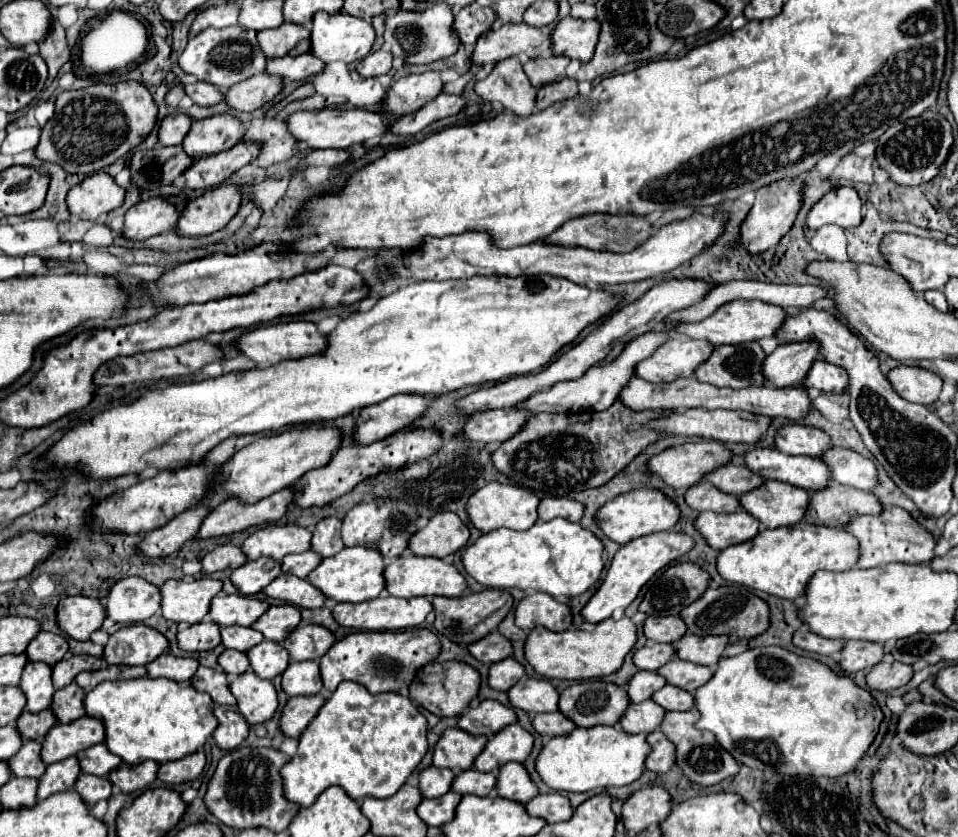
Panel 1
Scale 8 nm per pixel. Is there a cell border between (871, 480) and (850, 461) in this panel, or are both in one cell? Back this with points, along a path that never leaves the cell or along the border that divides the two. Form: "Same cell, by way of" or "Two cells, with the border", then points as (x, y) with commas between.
Same cell, by way of (853, 475)

